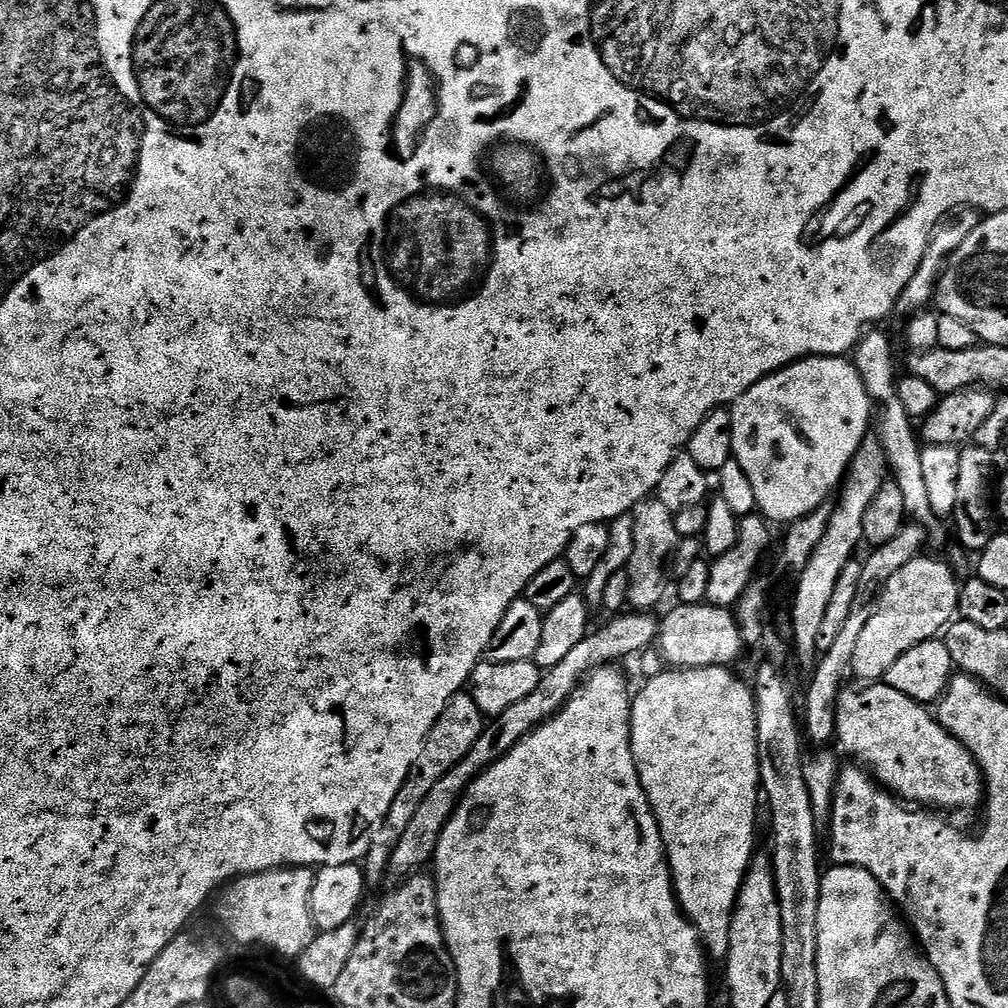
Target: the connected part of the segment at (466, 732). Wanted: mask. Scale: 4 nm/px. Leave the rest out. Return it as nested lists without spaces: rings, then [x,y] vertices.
[[[461,690],[449,702],[446,710],[442,710],[438,722],[434,722],[426,742],[422,746],[422,754],[418,758],[415,768],[412,769],[411,776],[408,777],[408,783],[402,790],[398,790],[396,801],[388,812],[388,819],[380,827],[378,842],[370,846],[366,857],[366,876],[369,881],[380,880],[386,876],[388,859],[392,857],[392,851],[396,849],[396,843],[406,826],[410,813],[416,809],[417,804],[422,802],[422,798],[426,798],[426,794],[430,794],[430,786],[434,786],[434,782],[441,780],[455,764],[466,758],[466,754],[470,754],[474,742],[478,742],[485,727],[486,717],[478,710],[474,698],[469,696],[467,691]]]

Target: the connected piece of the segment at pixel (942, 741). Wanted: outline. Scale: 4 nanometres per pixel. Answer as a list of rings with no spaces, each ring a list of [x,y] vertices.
[[[872,682],[861,688],[864,688],[861,692],[841,691],[836,703],[835,743],[840,744],[841,753],[849,752],[857,756],[861,760],[857,761],[870,770],[889,793],[904,802],[913,800],[916,806],[931,806],[933,809],[972,808],[985,799],[984,775],[980,772],[978,762],[965,744],[951,736],[933,713],[932,716],[928,713],[929,709],[925,705],[883,682]]]

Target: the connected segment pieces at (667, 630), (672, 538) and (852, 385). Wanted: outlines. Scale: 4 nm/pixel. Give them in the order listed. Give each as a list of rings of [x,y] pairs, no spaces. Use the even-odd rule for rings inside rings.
[[[710,603],[682,604],[669,610],[660,620],[658,649],[665,665],[673,669],[682,668],[723,668],[735,665],[735,660],[746,651],[740,623],[727,608]]]
[[[649,498],[636,505],[634,515],[634,554],[627,566],[630,578],[629,605],[636,610],[656,610],[664,596],[664,587],[670,581],[670,561],[676,551],[676,517],[662,502]]]
[[[810,356],[806,360],[798,360],[794,364],[789,364],[782,371],[770,374],[764,380],[759,380],[754,387],[746,390],[746,394],[742,394],[735,404],[731,405],[730,411],[732,414],[732,454],[738,462],[738,466],[742,466],[746,478],[750,478],[750,486],[754,490],[759,515],[769,522],[777,520],[778,523],[784,524],[783,526],[788,526],[815,512],[816,509],[825,507],[826,501],[824,499],[832,491],[833,495],[841,487],[854,454],[860,448],[860,443],[864,441],[864,437],[869,435],[868,419],[871,416],[873,419],[874,401],[868,397],[866,386],[851,359],[839,356]]]

